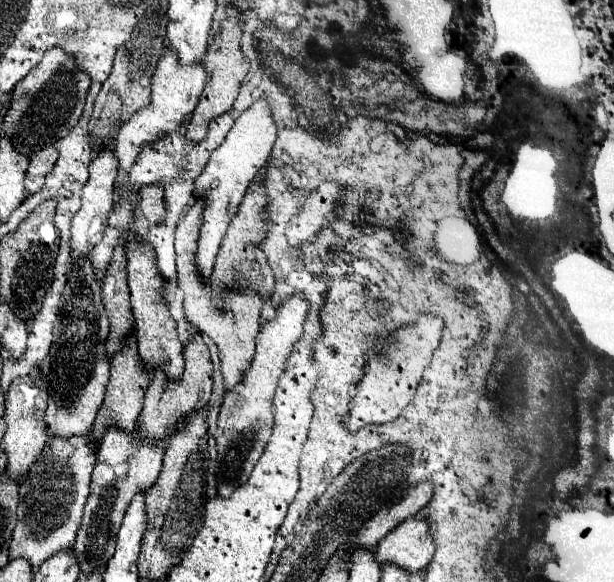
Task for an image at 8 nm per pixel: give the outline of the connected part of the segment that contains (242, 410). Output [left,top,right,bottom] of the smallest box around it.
[213,291,309,497]

